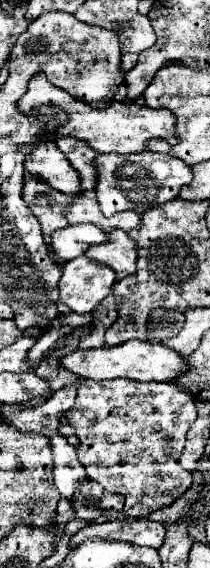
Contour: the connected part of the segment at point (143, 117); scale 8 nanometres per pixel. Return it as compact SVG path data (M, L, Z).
M35 75L29 81L27 93L21 97L19 107L21 111L33 111L43 105L59 107L67 113L67 123L57 129L57 137L71 135L81 141L89 141L89 147L93 147L97 153L115 153L115 155L129 155L129 153L145 153L147 143L151 139L165 139L167 143L177 143L175 137L175 115L165 109L149 109L141 107L137 103L121 103L113 101L107 109L97 109L89 103L83 103L79 99L73 99L67 91L61 91L53 87L45 75Z

